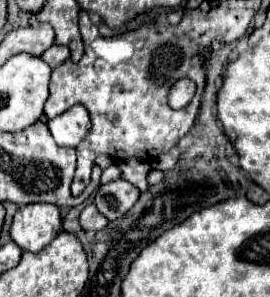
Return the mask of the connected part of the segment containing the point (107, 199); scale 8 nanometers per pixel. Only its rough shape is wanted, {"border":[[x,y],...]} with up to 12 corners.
{"border":[[118,179],[100,185],[94,203],[108,221],[126,215],[140,191]]}

